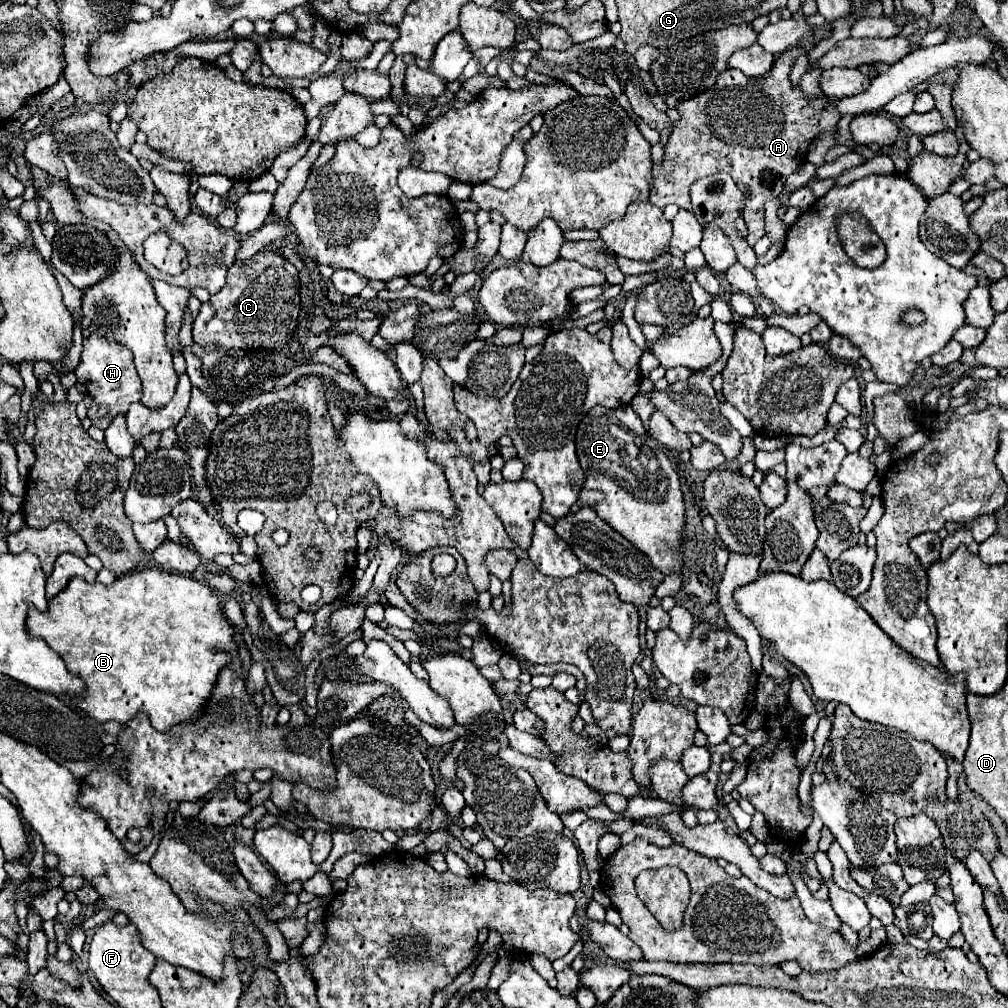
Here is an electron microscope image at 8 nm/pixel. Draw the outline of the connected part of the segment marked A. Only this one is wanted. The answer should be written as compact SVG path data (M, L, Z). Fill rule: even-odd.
M812 37L812 43L784 51L774 61L774 67L766 77L750 79L742 71L726 69L720 73L712 89L688 101L680 101L680 119L674 125L672 139L666 143L664 159L652 167L650 203L654 203L658 209L674 203L680 209L692 211L690 185L700 177L726 171L734 181L744 183L750 189L750 201L742 211L748 227L748 245L762 239L764 203L780 195L788 175L804 165L812 139L822 131L834 131L840 121L836 99L824 95L808 99L806 93L790 81L792 63L802 53L808 53L818 41L818 37Z

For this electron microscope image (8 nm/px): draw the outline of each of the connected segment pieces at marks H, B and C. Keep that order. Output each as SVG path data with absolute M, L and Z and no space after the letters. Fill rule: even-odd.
M92 333L88 339L84 339L84 349L80 355L80 363L74 369L78 383L86 385L88 395L92 397L92 405L88 409L88 417L92 419L92 425L98 429L106 429L110 425L110 419L116 415L124 415L130 407L130 403L140 401L142 397L142 385L140 385L140 377L134 369L134 361L132 361L132 353L114 341L108 341L106 337ZM106 403L108 405L108 415L106 417L98 417L98 405Z
M144 569L116 577L112 585L90 585L80 577L72 577L66 589L48 601L48 611L40 613L34 605L30 605L26 629L30 637L44 639L62 657L66 669L84 681L86 689L72 701L88 717L100 723L126 723L136 713L146 713L150 715L152 727L168 731L172 725L190 721L190 717L198 715L212 693L222 667L232 661L232 669L240 671L240 659L232 639L234 627L226 621L218 597L208 585L182 573ZM214 647L222 651L212 653L210 649Z
M260 251L256 253L252 259L248 261L236 261L230 269L228 269L228 277L226 277L226 285L208 299L208 303L202 303L198 315L196 315L196 321L194 321L194 341L200 345L200 347L208 347L208 345L214 345L214 347L224 347L224 349L282 349L294 335L294 329L296 329L296 323L298 323L298 313L300 313L300 281L298 281L298 269L286 261L278 251Z

